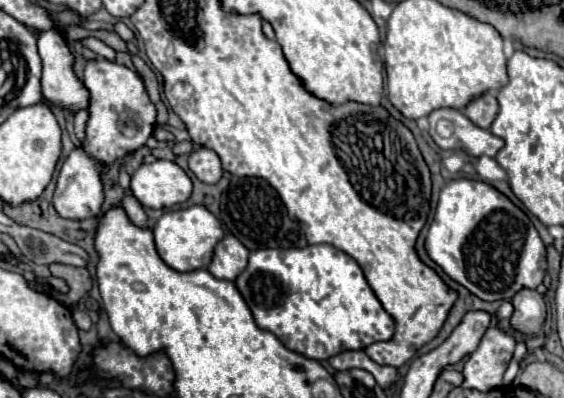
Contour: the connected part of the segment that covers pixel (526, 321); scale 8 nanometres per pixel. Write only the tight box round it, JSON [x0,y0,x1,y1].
[510,290,546,336]

